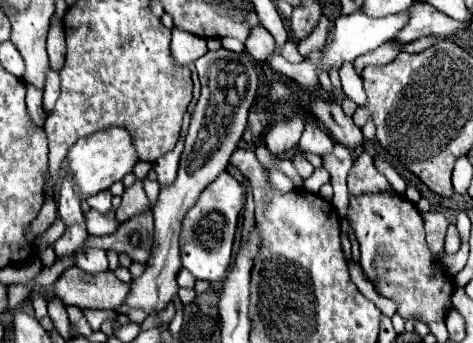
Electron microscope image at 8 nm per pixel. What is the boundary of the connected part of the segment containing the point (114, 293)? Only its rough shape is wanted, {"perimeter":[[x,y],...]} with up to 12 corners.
{"perimeter":[[66,269],[54,295],[86,309],[120,307],[130,293],[112,271]]}

